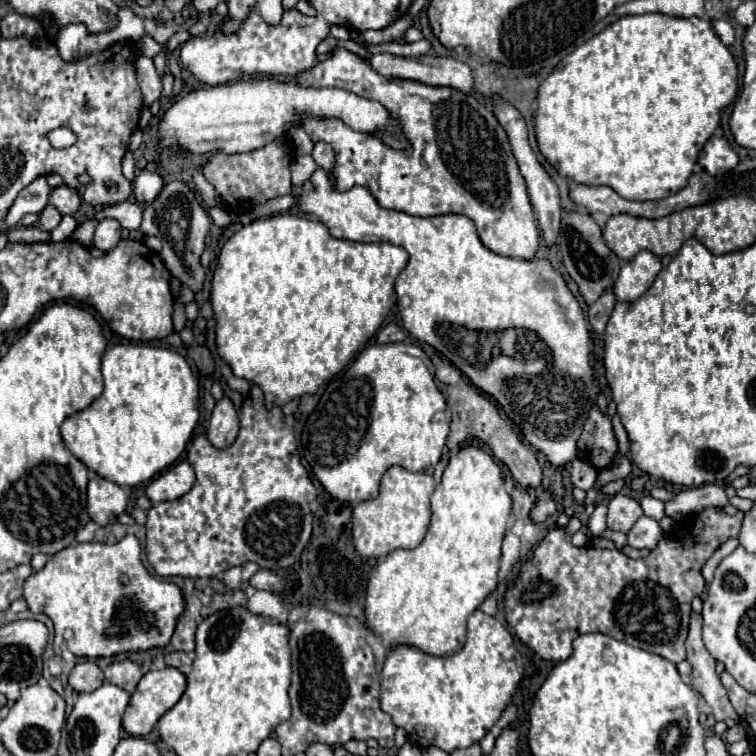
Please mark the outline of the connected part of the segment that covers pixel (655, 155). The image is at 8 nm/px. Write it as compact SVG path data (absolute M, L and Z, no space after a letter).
M642 14L642 16L622 16L614 24L606 26L600 34L578 46L572 54L562 58L554 72L540 84L538 88L538 108L534 116L534 132L538 150L542 156L556 166L558 174L572 180L574 184L604 184L614 188L622 198L626 200L658 200L666 198L666 194L674 194L674 190L680 190L686 186L694 164L698 160L698 154L706 140L714 134L714 130L720 124L722 110L734 102L738 92L738 66L728 52L728 48L720 42L720 38L714 34L710 20L704 18L672 18L662 14Z

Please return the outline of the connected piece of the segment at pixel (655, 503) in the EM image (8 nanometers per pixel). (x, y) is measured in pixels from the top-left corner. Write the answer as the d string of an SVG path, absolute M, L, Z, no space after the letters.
M644 496L642 500L640 500L640 506L642 506L642 510L644 510L644 516L648 516L648 518L652 518L652 520L656 520L656 522L660 522L666 514L664 514L664 502L662 500L656 500L656 498L652 498L652 496Z

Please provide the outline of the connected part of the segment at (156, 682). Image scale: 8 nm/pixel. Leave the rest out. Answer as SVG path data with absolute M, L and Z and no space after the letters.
M164 668L164 670L152 670L142 676L142 680L136 686L136 692L130 698L130 704L122 716L122 726L130 736L146 736L152 732L152 728L158 724L158 720L182 698L186 690L186 676L176 668Z

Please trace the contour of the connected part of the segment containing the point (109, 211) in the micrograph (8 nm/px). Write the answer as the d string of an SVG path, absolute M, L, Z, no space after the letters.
M126 200L126 202L114 204L114 206L106 206L94 218L96 220L116 218L122 224L122 228L138 230L140 228L140 222L142 222L142 206L136 200Z

